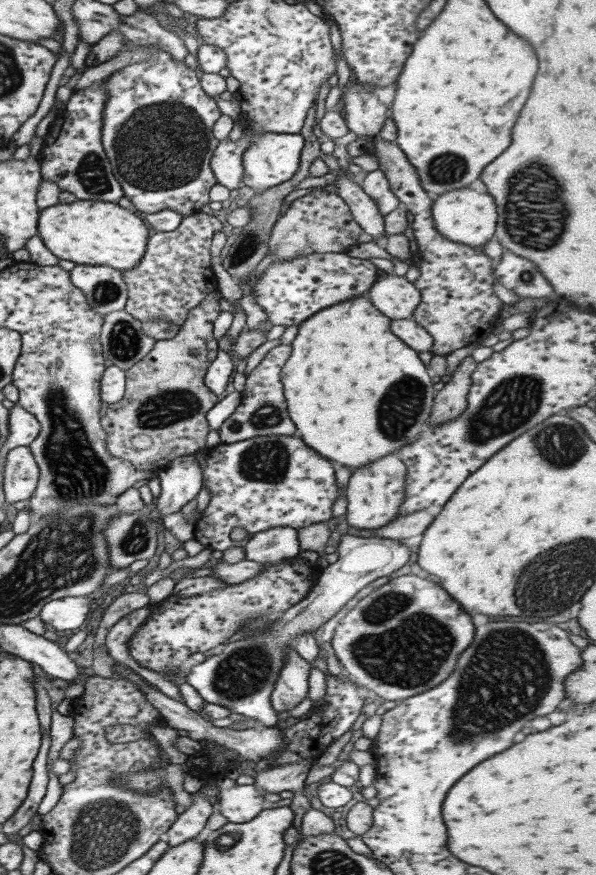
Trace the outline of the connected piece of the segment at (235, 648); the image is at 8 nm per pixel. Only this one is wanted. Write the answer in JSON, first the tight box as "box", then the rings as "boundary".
{"box":[185,534,411,727],"boundary":[[[344,534],[340,537],[338,561],[329,565],[312,587],[309,595],[260,629],[252,637],[230,642],[218,655],[202,663],[192,663],[185,674],[186,683],[194,687],[205,702],[225,706],[230,712],[258,720],[265,727],[276,726],[281,715],[272,708],[271,693],[284,666],[288,646],[308,630],[316,631],[326,624],[347,602],[361,594],[370,582],[392,575],[409,560],[411,542],[380,537],[358,537]]]}

